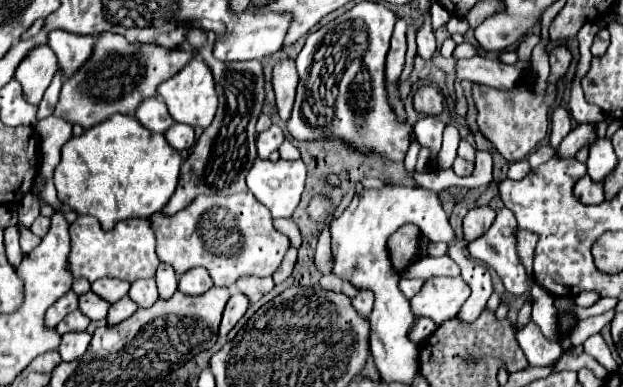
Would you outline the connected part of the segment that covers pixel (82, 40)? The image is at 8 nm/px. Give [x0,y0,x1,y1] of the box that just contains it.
[48,29,94,77]

